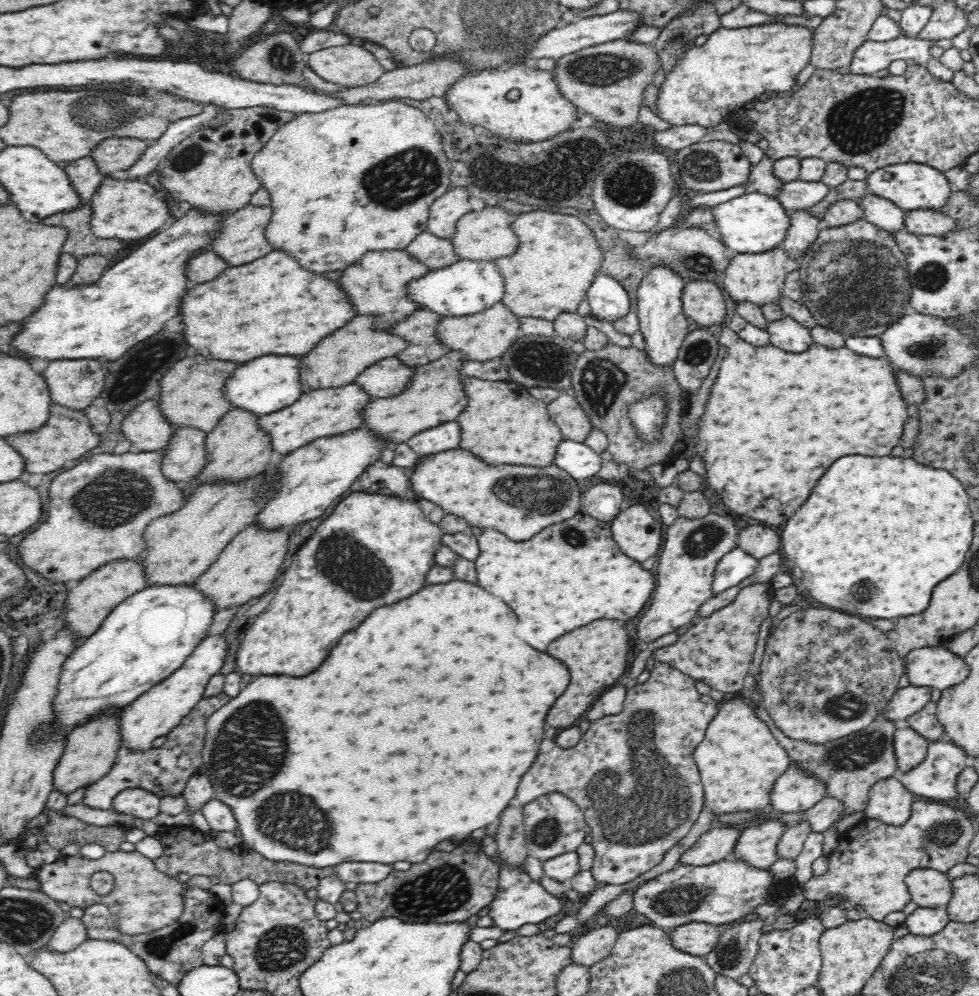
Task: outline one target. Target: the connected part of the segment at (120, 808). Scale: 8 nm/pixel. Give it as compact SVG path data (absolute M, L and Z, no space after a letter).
M126 789L113 798L117 812L153 821L160 813L160 797L144 789Z

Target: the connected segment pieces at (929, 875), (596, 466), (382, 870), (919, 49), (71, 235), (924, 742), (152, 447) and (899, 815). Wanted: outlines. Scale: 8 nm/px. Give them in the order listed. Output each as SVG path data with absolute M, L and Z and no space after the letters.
M917 868L905 878L910 898L918 907L942 908L949 905L953 890L952 879L931 868Z
M564 439L557 448L555 465L568 472L574 480L597 476L601 469L601 455L586 443Z
M343 862L336 866L335 872L344 882L362 884L380 882L393 870L394 867L390 864L378 862Z
M906 36L886 42L868 39L856 49L854 58L849 64L849 72L858 75L875 75L879 70L886 70L895 60L910 59L926 67L932 75L943 80L952 80L954 71L945 67L930 53L936 41Z
M84 203L75 211L53 214L42 223L66 228L68 236L62 252L76 258L92 255L117 255L122 250L120 239L103 239L92 233L93 210L91 203Z
M898 725L892 746L899 773L906 774L914 770L926 758L930 740L918 734L913 728Z
M150 399L133 408L121 422L133 450L164 451L173 439L172 423L161 411L159 399Z
M897 776L880 780L870 788L865 816L900 826L910 818L914 795Z

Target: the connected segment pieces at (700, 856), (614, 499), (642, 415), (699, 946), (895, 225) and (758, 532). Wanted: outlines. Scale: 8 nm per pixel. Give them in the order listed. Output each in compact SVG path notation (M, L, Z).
M714 826L704 833L693 845L685 850L677 866L706 866L731 857L733 848L740 836L738 829Z
M601 482L581 495L582 511L596 520L609 522L625 507L625 497L618 485Z
M660 397L644 399L629 406L629 419L642 439L656 441L660 437L662 422L666 420L666 407Z
M689 922L666 928L670 943L678 950L703 957L716 946L720 926L704 922Z
M867 195L858 202L864 209L867 222L890 234L906 231L904 225L906 212L894 203L872 195Z
M750 525L741 530L737 546L748 555L760 560L780 550L781 538L774 529L764 525Z

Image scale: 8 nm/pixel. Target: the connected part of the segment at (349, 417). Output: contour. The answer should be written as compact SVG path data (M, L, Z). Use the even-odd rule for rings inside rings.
M359 384L342 385L336 388L307 390L291 404L276 412L261 415L259 424L271 437L276 457L285 456L301 446L322 437L337 436L365 426L365 408L374 400Z

